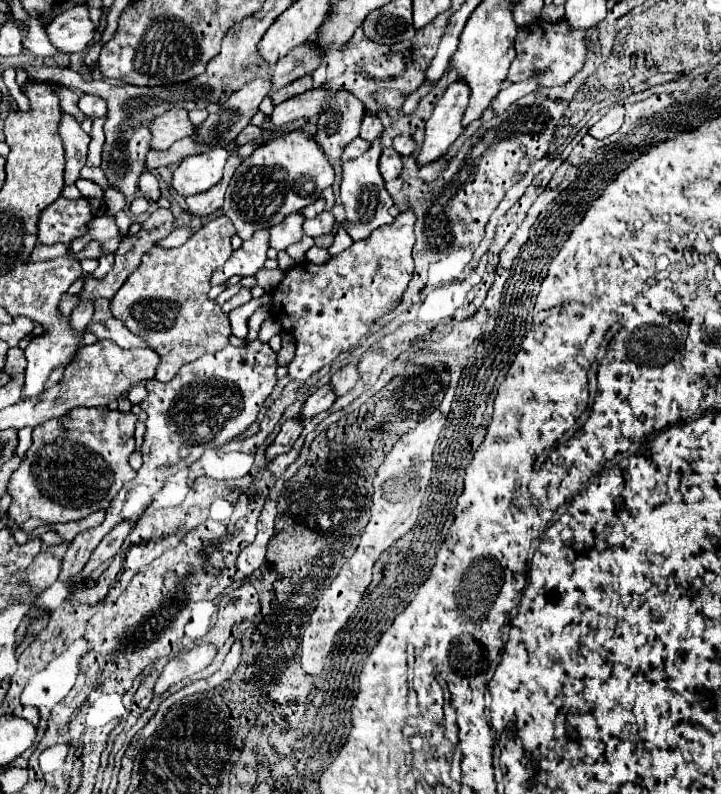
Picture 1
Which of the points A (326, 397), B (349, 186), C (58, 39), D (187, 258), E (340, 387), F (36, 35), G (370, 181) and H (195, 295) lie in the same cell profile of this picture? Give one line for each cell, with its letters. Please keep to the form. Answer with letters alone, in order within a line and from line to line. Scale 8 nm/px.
A
B G
C
D H
E
F

